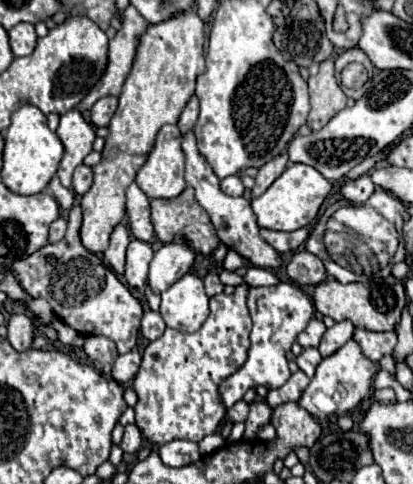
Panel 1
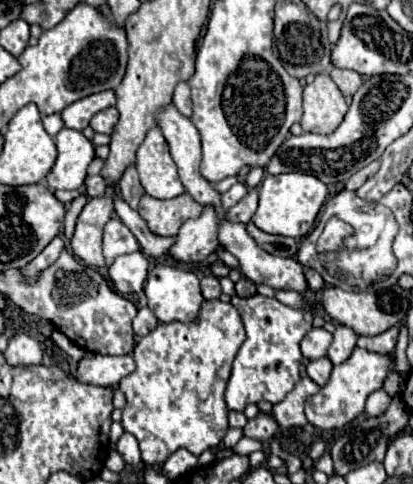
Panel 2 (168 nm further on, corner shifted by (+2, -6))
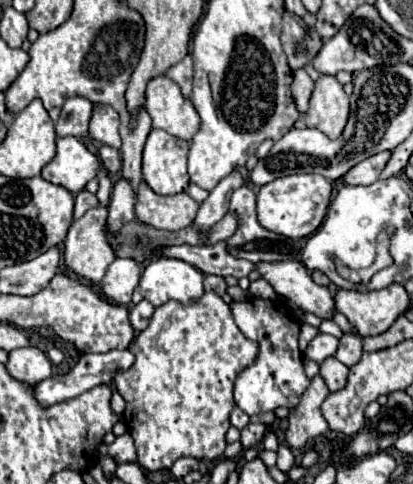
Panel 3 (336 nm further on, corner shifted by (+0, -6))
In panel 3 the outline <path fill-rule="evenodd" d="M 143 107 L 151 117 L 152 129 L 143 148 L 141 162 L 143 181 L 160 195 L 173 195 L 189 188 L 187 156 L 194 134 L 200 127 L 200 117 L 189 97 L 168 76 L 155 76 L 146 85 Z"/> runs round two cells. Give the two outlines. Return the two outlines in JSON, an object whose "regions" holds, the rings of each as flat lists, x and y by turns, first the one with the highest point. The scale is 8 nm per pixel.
{"regions":[[[155,76,146,85,145,98,143,107,151,117,152,129,165,130,168,134,182,140,192,140,194,134,198,132,198,127,200,127,200,117,192,106,191,99,182,94,178,84,168,76]],[[151,129,143,148,141,162,143,181,160,195,173,195,189,188,187,156,191,141,182,140,168,134,165,130]]]}

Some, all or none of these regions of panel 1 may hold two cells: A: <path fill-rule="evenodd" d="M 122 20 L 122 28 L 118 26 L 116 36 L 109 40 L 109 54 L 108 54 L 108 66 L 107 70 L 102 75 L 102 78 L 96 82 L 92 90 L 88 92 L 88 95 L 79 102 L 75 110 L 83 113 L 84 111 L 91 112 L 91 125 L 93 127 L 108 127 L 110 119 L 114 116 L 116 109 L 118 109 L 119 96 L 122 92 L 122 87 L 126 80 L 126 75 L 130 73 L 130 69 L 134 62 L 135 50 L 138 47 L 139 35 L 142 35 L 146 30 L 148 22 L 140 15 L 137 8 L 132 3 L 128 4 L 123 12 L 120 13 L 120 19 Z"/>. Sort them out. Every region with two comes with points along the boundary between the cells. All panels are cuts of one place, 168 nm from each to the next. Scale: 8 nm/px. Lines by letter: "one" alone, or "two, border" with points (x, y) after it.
A: two, border (118, 97), (116, 95), (101, 97), (89, 111)

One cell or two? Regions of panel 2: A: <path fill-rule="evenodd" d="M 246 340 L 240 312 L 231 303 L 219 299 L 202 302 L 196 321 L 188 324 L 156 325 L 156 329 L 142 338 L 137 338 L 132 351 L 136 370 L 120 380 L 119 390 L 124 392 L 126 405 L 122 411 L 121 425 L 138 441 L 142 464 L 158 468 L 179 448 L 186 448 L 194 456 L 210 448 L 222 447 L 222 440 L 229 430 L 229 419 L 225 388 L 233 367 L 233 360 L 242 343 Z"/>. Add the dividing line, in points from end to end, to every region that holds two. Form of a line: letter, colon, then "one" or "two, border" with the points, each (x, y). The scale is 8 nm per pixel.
A: one

